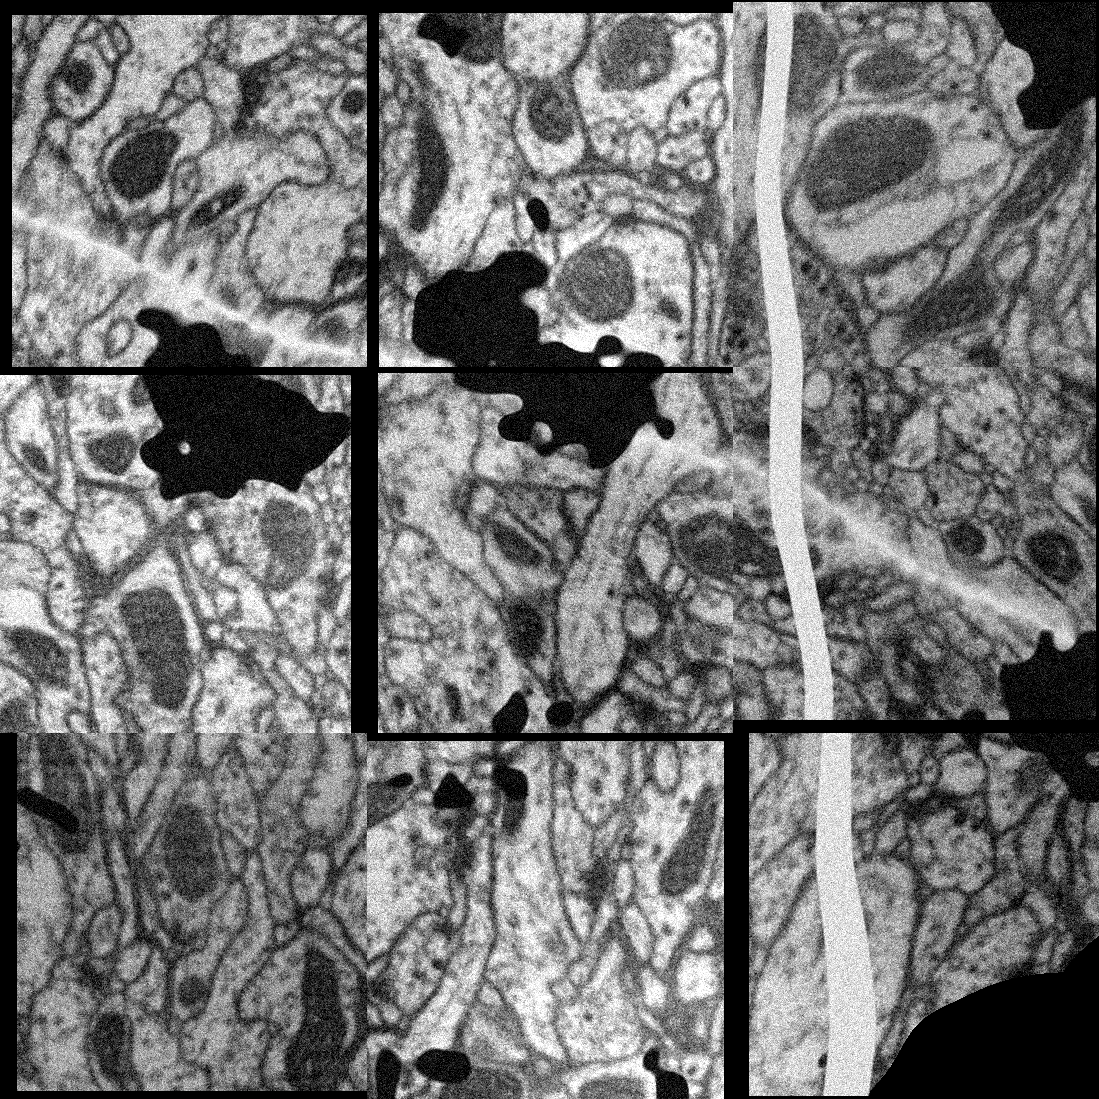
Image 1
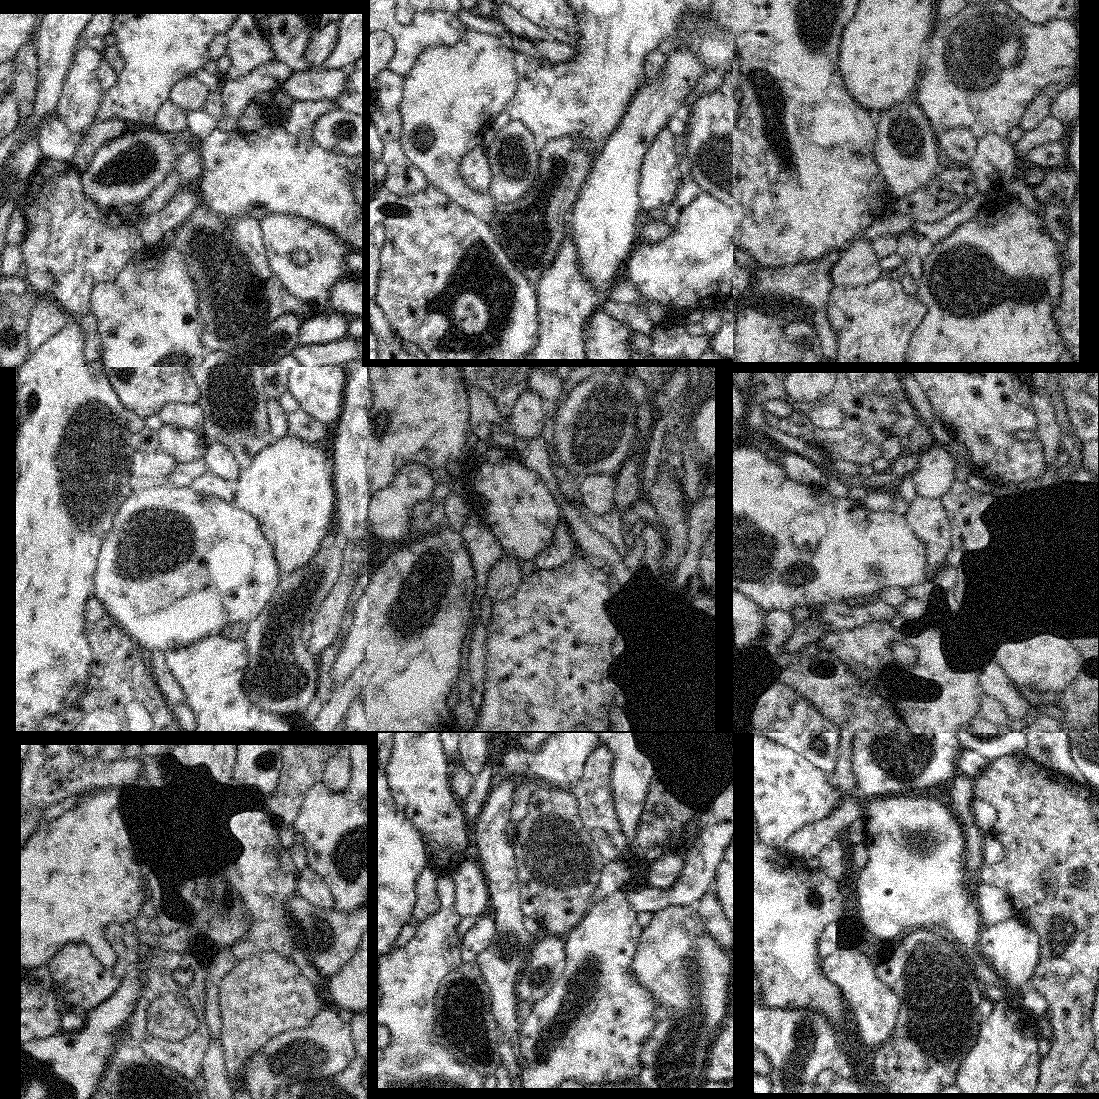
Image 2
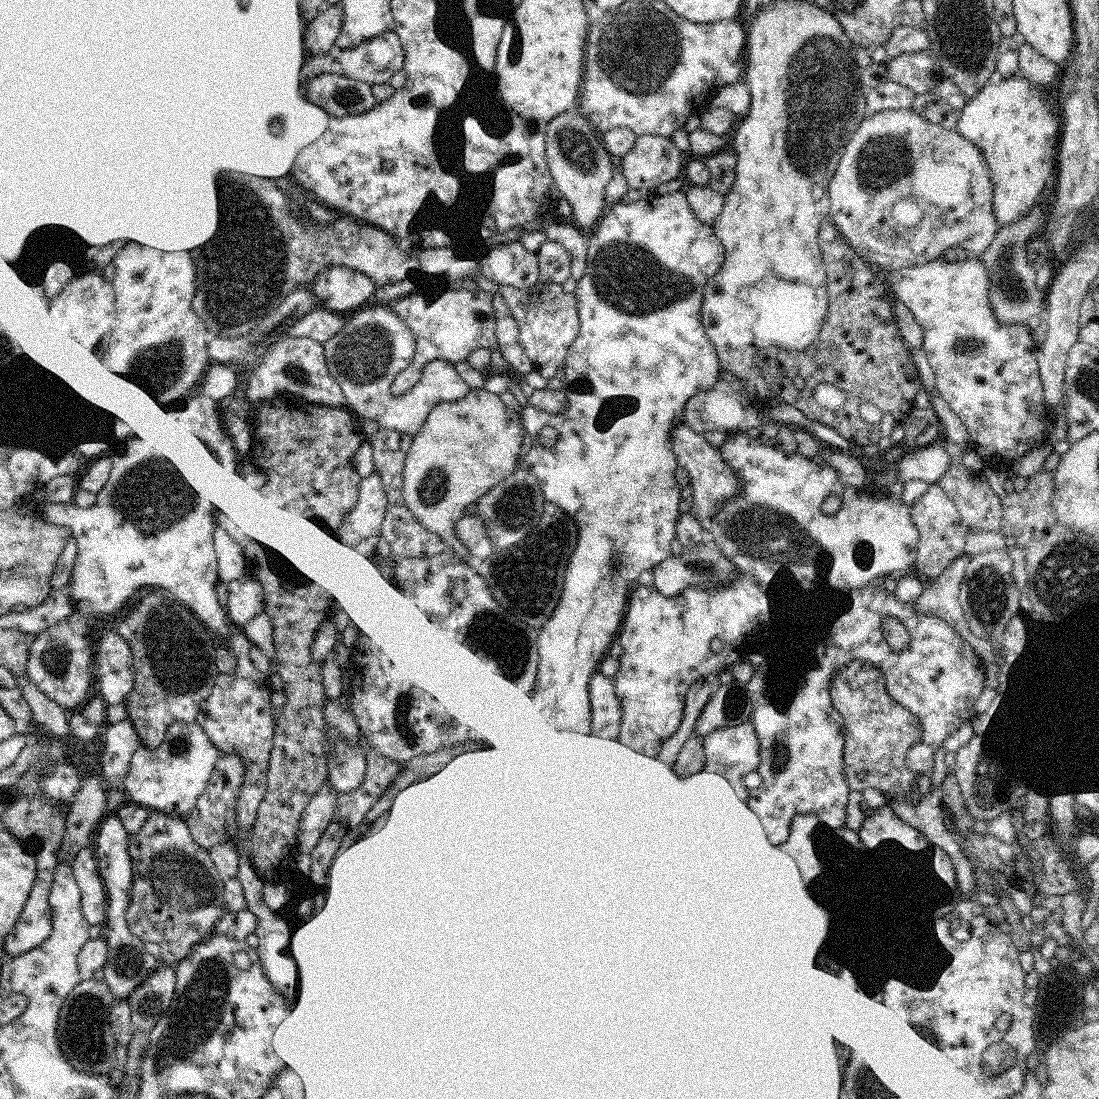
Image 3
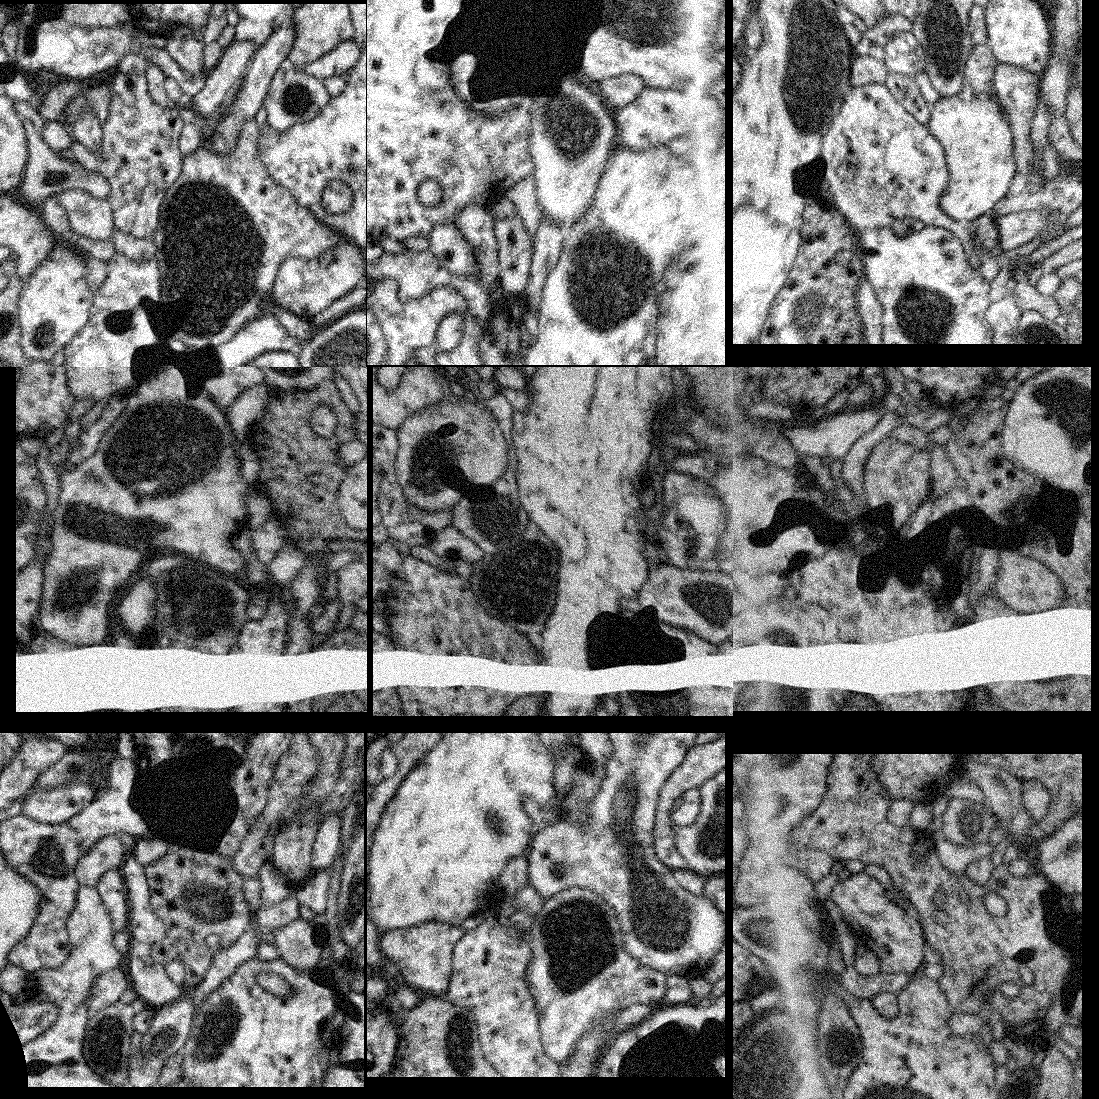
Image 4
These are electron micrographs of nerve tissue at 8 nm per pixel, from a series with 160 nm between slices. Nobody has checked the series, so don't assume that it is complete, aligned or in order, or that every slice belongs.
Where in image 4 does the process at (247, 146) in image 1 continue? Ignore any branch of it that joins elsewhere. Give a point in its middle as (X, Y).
(388, 122)

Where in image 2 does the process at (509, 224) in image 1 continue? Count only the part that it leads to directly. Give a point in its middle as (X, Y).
(859, 266)

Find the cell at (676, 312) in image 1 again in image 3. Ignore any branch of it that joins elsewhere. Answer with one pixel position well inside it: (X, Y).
(642, 351)

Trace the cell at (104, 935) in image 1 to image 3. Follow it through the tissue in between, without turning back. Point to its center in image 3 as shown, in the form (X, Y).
(94, 895)

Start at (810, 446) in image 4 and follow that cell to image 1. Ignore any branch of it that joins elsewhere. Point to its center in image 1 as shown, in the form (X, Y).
(917, 439)

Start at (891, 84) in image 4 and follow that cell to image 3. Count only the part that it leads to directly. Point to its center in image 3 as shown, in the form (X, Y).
(929, 105)

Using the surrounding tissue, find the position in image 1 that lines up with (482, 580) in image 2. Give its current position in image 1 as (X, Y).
(915, 928)

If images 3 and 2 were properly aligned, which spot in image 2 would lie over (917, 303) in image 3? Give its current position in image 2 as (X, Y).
(187, 683)

